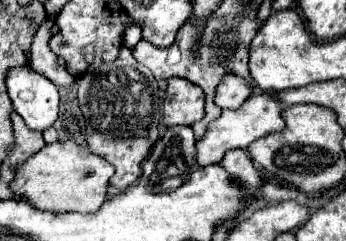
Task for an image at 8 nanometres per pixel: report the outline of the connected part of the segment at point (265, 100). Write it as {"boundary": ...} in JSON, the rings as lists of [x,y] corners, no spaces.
{"boundary":[[[268,92],[252,94],[238,110],[222,110],[220,118],[208,124],[204,138],[196,140],[196,162],[200,162],[202,166],[220,162],[228,150],[248,148],[248,144],[252,144],[254,140],[272,132],[280,132],[280,128],[284,128],[282,104],[274,100]]]}

